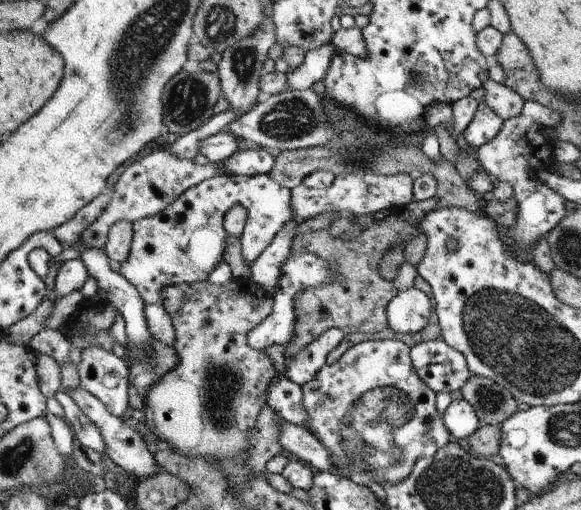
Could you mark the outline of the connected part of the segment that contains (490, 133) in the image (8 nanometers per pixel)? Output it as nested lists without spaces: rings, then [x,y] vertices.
[[[480,103],[472,121],[464,129],[463,136],[470,146],[479,148],[498,135],[502,123],[504,120],[488,104]]]

